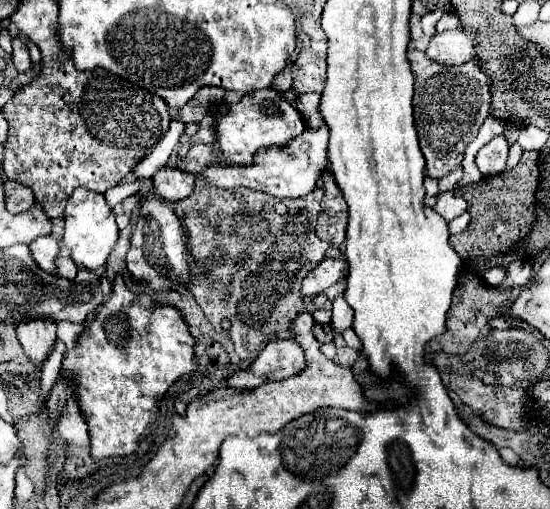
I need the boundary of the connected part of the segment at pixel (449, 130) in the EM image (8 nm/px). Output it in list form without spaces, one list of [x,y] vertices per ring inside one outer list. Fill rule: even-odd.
[[[409,48],[409,64],[415,76],[413,116],[419,136],[421,152],[427,160],[427,176],[443,178],[455,168],[461,168],[463,152],[471,140],[475,140],[479,126],[489,116],[491,94],[489,78],[481,72],[477,62],[465,62],[459,66],[445,66],[431,62],[425,52]]]

